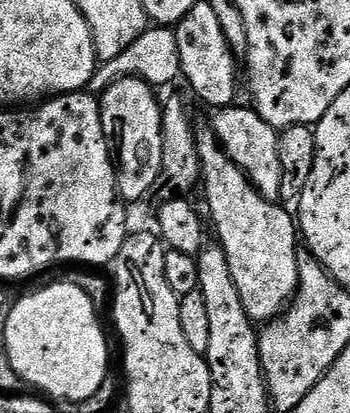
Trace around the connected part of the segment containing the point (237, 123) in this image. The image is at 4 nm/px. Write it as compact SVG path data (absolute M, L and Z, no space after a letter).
M254 107L221 108L214 113L213 127L217 138L229 158L239 167L251 185L267 200L278 201L281 194L281 154L279 153L279 132L265 118L255 112Z

